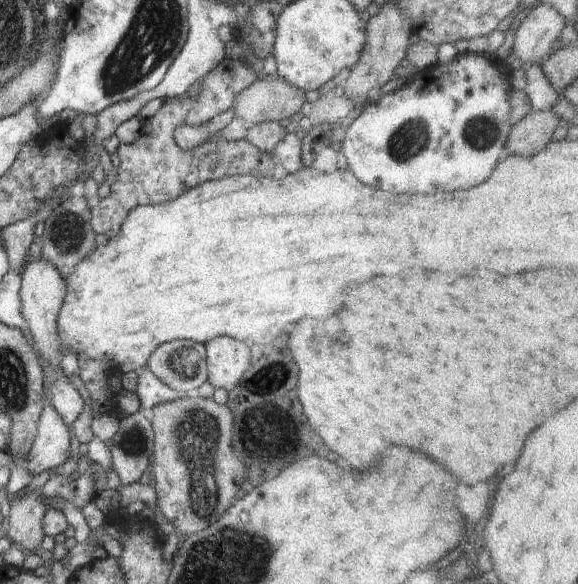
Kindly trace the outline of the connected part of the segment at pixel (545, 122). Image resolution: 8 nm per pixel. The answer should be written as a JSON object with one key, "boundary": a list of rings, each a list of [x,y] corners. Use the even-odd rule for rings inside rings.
{"boundary":[[[531,109],[522,120],[512,125],[505,152],[530,158],[548,146],[552,134],[562,124],[553,111]]]}

